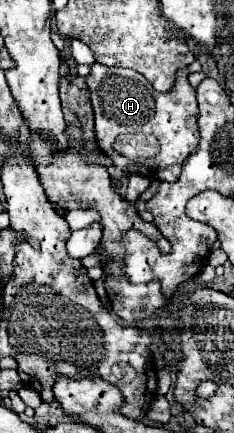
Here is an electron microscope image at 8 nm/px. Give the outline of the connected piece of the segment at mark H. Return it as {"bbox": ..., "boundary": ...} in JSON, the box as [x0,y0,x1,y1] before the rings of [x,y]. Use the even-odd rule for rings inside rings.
{"bbox":[87,63,199,181],"boundary":[[[95,63],[87,77],[87,87],[91,91],[91,103],[95,109],[95,135],[99,147],[111,157],[111,161],[129,173],[141,173],[149,179],[175,181],[181,173],[183,161],[199,145],[197,131],[197,101],[195,89],[187,81],[189,69],[179,69],[177,83],[169,93],[157,93],[151,83],[133,69],[103,67]],[[121,133],[151,133],[159,139],[159,155],[145,163],[145,169],[131,169],[137,163],[131,163],[123,155],[115,155],[111,143]]]}

